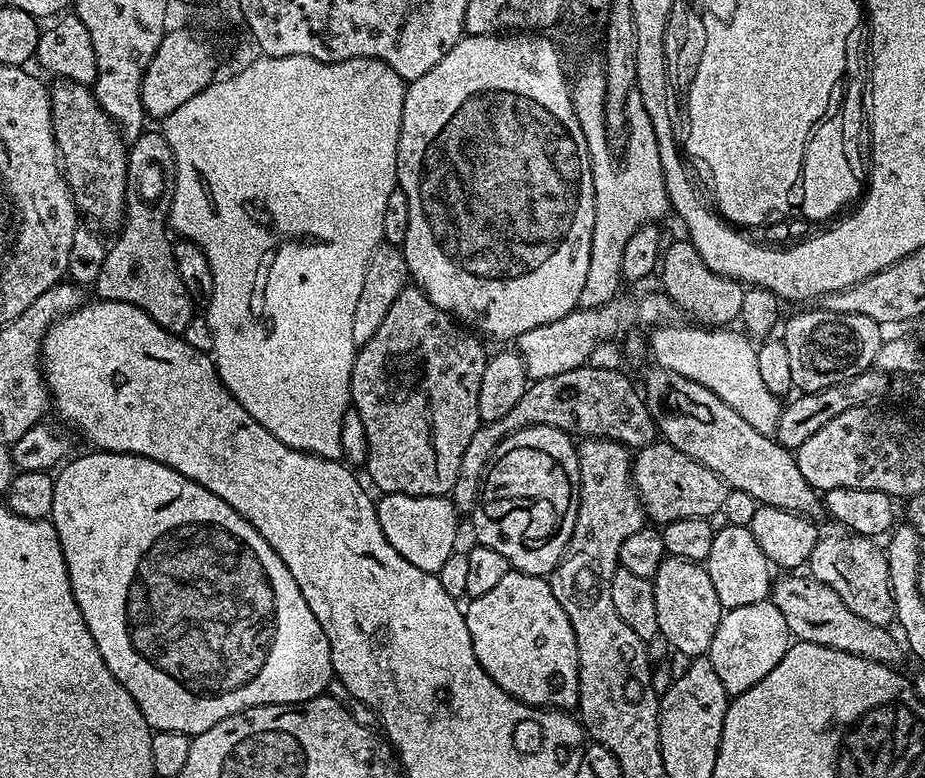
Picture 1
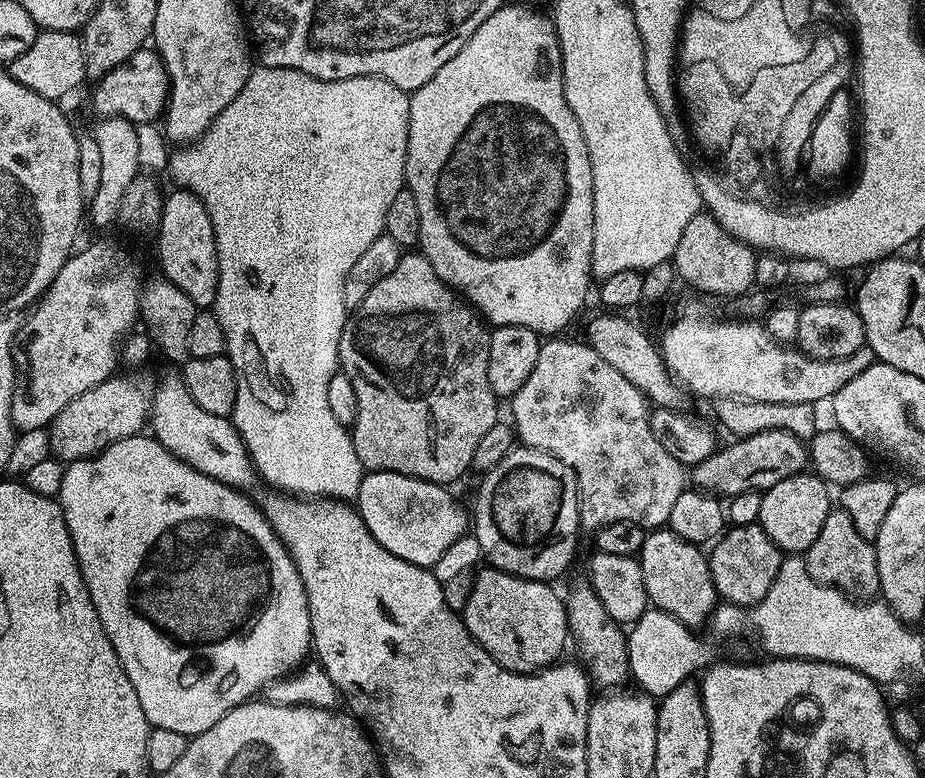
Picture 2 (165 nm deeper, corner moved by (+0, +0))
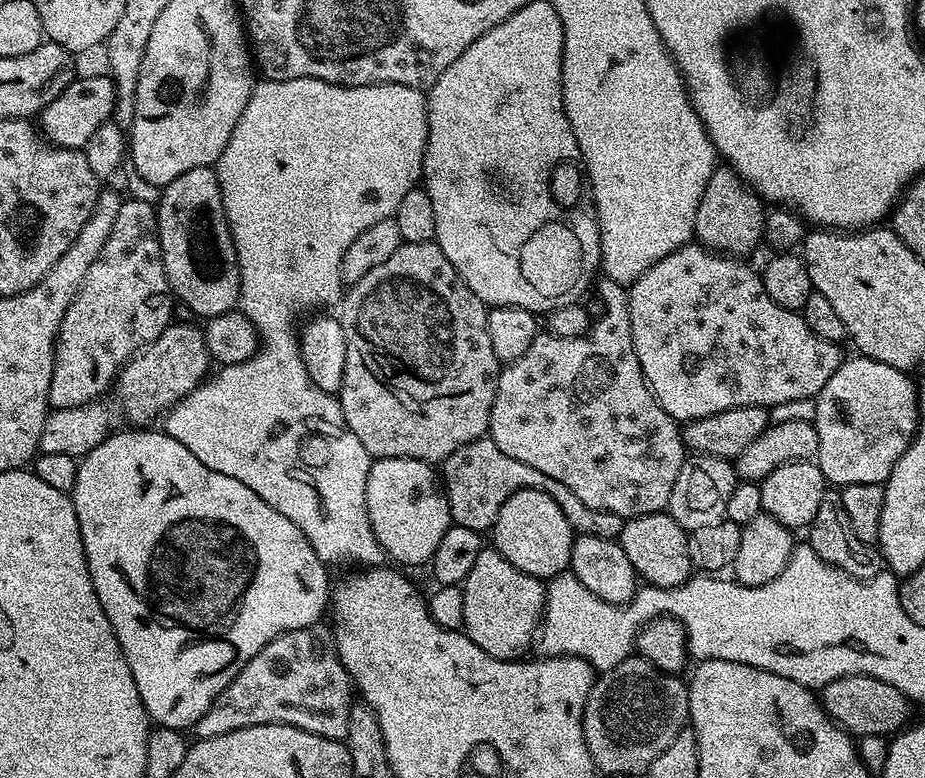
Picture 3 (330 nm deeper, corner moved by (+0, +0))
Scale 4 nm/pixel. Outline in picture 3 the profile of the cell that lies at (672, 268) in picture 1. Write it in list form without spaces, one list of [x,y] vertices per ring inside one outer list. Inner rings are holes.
[[[716,166],[702,193],[701,202],[698,203],[698,214],[693,224],[694,236],[711,251],[748,258],[756,247],[761,247],[765,215],[765,201],[753,192],[751,186],[733,168]]]

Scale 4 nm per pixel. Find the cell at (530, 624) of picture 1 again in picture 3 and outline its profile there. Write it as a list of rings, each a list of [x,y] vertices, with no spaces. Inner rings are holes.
[[[485,546],[474,561],[474,570],[464,579],[462,591],[466,606],[463,631],[486,654],[496,660],[519,661],[531,644],[533,647],[544,619],[545,581],[518,570],[495,546]]]

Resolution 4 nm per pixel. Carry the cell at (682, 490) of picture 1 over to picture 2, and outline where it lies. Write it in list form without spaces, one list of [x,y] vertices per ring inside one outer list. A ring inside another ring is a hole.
[[[762,430],[762,434],[733,439],[732,444],[717,447],[702,462],[691,465],[690,480],[697,489],[717,498],[731,498],[743,492],[760,492],[782,482],[787,476],[799,476],[809,467],[810,452],[805,441],[786,430]]]

